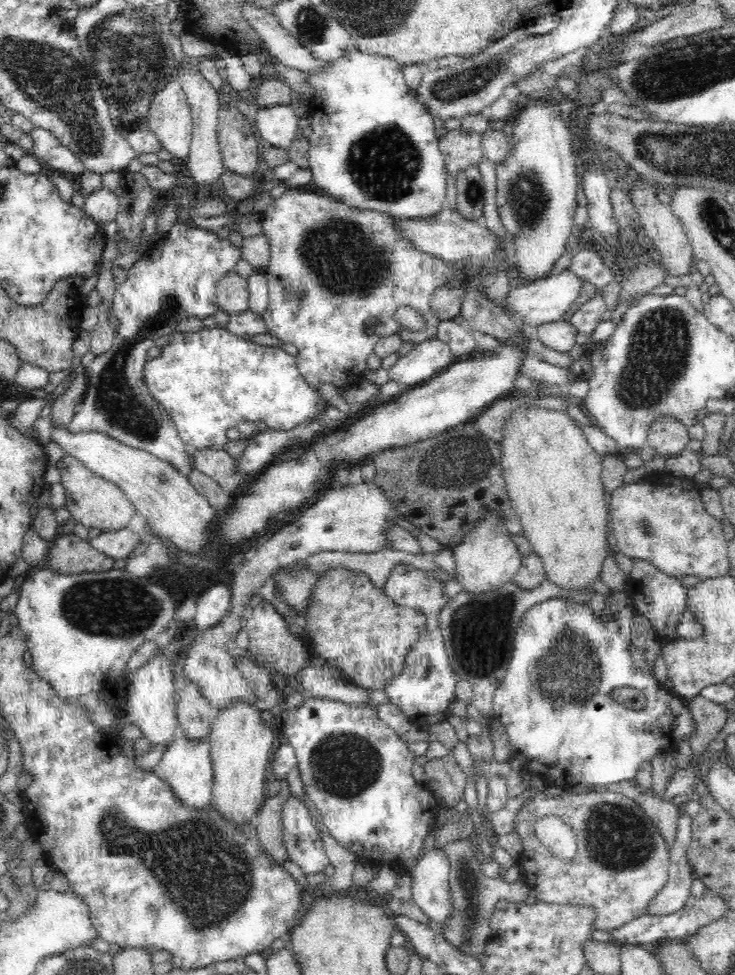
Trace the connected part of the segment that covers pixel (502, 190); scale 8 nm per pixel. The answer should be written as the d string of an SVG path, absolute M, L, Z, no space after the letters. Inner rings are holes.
M530 100L528 108L518 114L514 136L510 138L510 150L505 159L495 164L495 204L506 229L507 237L512 234L512 244L516 246L516 270L520 286L530 285L548 277L548 272L564 252L564 244L570 236L570 224L576 210L576 186L580 178L576 176L576 160L572 154L572 136L570 124L562 122L558 106L552 106L552 100Z

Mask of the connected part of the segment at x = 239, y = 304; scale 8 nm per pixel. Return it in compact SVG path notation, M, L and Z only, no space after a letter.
M232 269L217 284L216 297L220 309L230 314L240 314L249 310L247 278L242 278Z

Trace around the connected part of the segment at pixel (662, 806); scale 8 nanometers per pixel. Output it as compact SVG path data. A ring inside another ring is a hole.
M635 792L631 795L636 802L640 803L644 812L652 819L666 843L671 847L675 843L679 820L676 804L672 799L666 800L658 794Z

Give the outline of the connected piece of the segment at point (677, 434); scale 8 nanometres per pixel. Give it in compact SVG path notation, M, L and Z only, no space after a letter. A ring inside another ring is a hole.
M656 418L647 434L647 445L666 458L682 452L688 442L687 426L676 418Z

